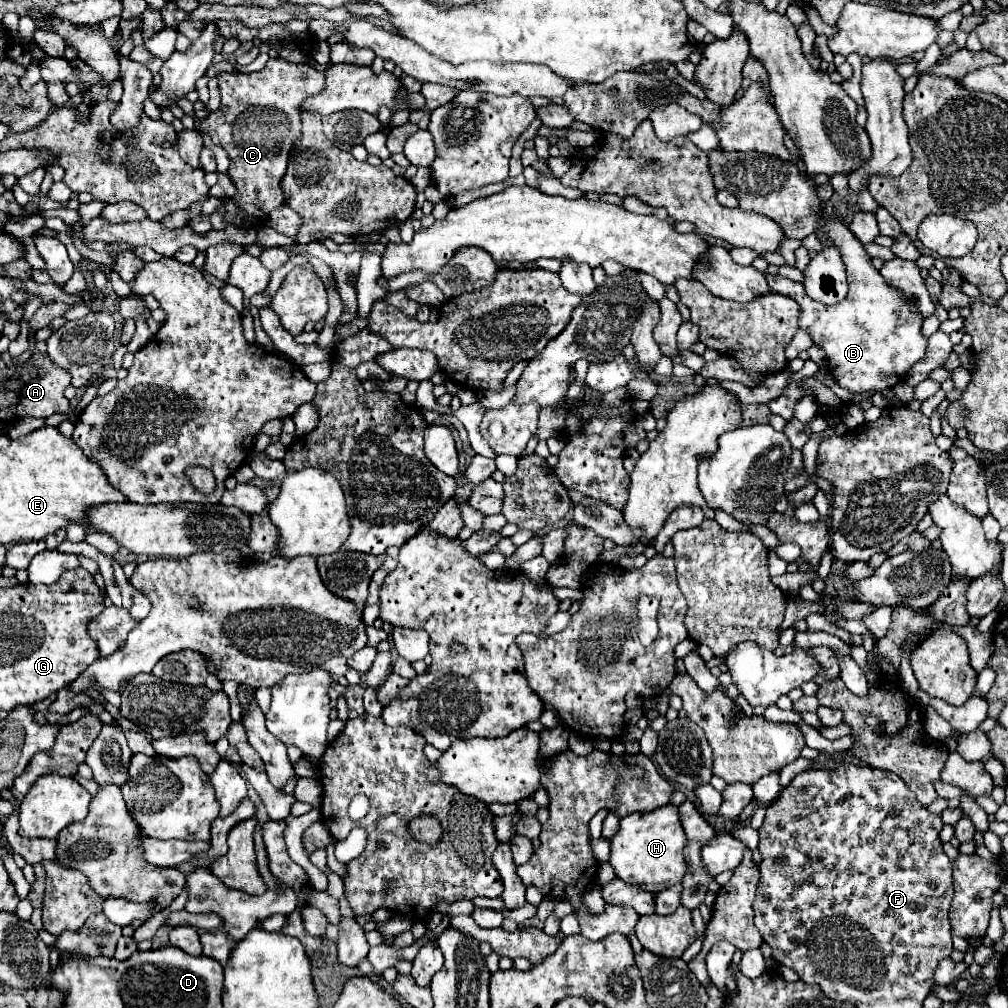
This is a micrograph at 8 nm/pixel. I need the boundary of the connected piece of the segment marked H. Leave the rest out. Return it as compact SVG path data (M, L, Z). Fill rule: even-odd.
M663 805L647 815L625 815L621 817L621 827L615 837L611 837L611 867L615 875L631 885L637 885L645 891L657 893L671 885L681 883L687 863L683 857L683 847L687 845L687 837L683 835L683 827L679 821L679 813L675 805Z

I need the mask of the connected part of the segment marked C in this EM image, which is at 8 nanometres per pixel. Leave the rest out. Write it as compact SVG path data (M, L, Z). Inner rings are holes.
M269 59L265 69L259 73L219 73L219 89L221 89L221 109L211 113L207 119L199 121L197 127L209 131L215 145L221 145L231 159L231 167L227 175L231 177L233 185L237 187L237 193L233 197L239 213L243 211L247 217L265 221L275 207L285 205L285 195L281 191L281 177L287 169L287 157L293 147L293 141L301 135L301 103L323 91L325 87L325 75L317 71L311 65L301 63L289 63L285 59Z

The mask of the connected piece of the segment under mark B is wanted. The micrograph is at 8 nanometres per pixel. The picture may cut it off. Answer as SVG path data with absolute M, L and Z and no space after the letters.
M837 215L827 217L821 231L843 255L849 281L849 293L843 303L825 305L813 301L807 297L801 283L781 275L767 275L767 283L771 291L797 301L801 309L799 327L811 335L813 345L827 353L829 371L843 389L851 395L891 389L905 379L917 361L925 357L927 339L921 335L923 317L913 305L903 301L903 295L897 289L885 285L883 277L871 263L872 258Z

